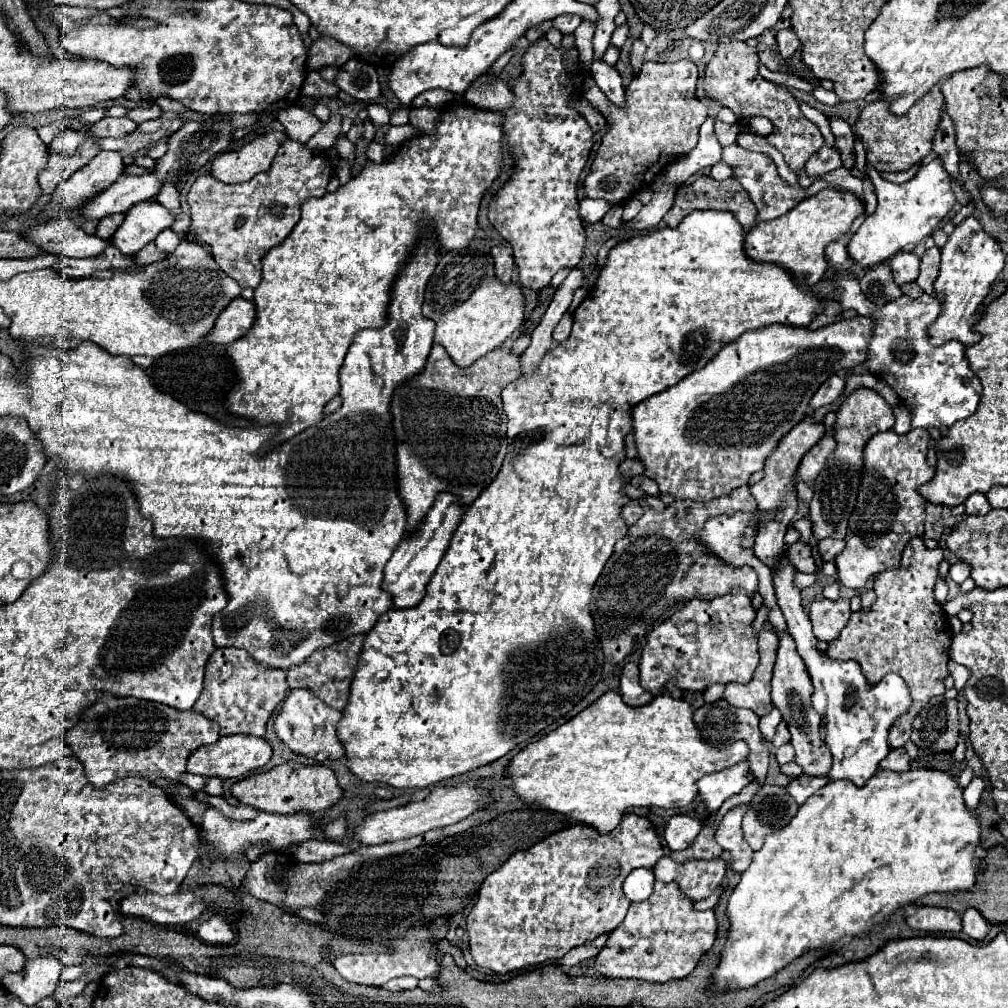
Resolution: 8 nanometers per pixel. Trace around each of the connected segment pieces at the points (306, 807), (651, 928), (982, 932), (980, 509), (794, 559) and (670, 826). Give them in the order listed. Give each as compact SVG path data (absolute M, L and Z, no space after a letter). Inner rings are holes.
M287 761L283 765L273 767L267 773L251 775L231 787L233 797L237 797L243 805L255 807L259 811L289 815L289 813L319 813L327 807L335 805L343 797L343 789L337 785L335 775L325 765L307 765L301 767L295 761Z
M655 881L649 899L631 903L625 921L609 933L607 945L595 957L595 969L603 977L641 979L649 983L667 983L687 977L715 941L715 913L695 911L691 899L685 897L677 883Z
M967 909L963 915L961 915L961 921L963 921L963 931L975 939L975 941L981 941L985 939L987 931L989 931L989 923L985 921L985 917L977 911L977 909Z
M975 493L965 501L965 509L967 515L987 515L987 511L991 511L991 505L987 503L983 493Z
M797 541L793 545L789 545L787 549L791 563L797 567L797 571L801 573L815 573L815 561L811 557L811 547L805 541Z
M673 815L665 825L665 843L671 851L687 849L703 827L701 819L689 815Z

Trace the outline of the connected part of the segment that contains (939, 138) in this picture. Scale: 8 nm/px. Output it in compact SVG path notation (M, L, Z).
M943 111L943 117L941 117L939 127L935 131L933 151L943 161L943 167L947 169L947 173L955 181L961 183L961 175L959 175L959 149L955 145L955 125L953 125L951 117L947 115L947 111Z

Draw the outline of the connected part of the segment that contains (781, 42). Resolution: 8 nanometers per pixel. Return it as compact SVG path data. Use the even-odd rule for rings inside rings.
M791 27L777 31L775 33L775 39L777 39L779 53L781 53L783 59L789 59L795 53L795 49L799 47L799 39L797 39L797 35L795 35L795 31Z

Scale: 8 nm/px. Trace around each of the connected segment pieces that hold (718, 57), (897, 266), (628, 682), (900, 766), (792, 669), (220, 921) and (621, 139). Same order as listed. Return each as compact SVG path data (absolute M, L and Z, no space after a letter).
M741 41L721 43L705 71L705 79L703 79L705 93L709 95L711 101L729 107L739 121L747 121L749 117L755 115L771 119L775 125L775 133L771 133L767 141L773 143L783 153L787 165L793 171L799 171L801 167L805 167L807 159L815 155L819 145L823 145L823 135L819 133L819 127L801 113L799 103L793 99L793 95L785 87L765 81L757 73L757 65L759 65L759 57L755 47L749 47Z
M899 251L891 257L891 271L893 271L893 279L897 285L903 283L911 283L919 277L919 265L921 259L911 253L911 251Z
M627 663L623 667L621 673L621 689L619 689L623 701L631 707L639 707L639 705L647 705L651 703L653 695L649 691L645 691L639 683L639 667L635 663Z
M891 749L887 759L879 763L879 769L883 771L893 771L893 773L905 773L909 769L909 755L905 749Z
M779 633L779 651L777 651L777 663L773 667L773 693L771 699L775 707L781 711L783 719L787 721L789 733L791 733L791 745L795 747L795 763L803 767L803 773L807 775L825 775L831 769L831 753L821 739L821 717L815 713L811 705L811 695L813 695L813 683L807 673L807 667L801 659L801 655L795 649L795 641L791 635Z
M209 915L209 919L205 919L199 925L197 935L205 943L231 943L233 941L233 931L223 915Z
M689 59L677 63L645 61L641 73L625 91L627 107L619 109L607 101L603 91L595 85L593 77L585 79L583 97L595 103L601 113L607 113L607 121L611 123L599 145L591 171L583 181L587 197L623 203L631 199L637 189L645 187L647 181L653 181L653 177L661 171L665 157L689 153L697 145L699 127L709 117L709 111L707 103L695 97L695 83L697 67Z

